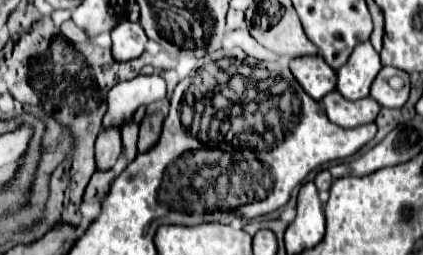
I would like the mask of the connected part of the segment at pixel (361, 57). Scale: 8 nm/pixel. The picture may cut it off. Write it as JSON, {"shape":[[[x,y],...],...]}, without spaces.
{"shape":[[[362,42],[354,48],[348,62],[336,72],[338,74],[336,90],[346,100],[366,98],[380,68],[382,68],[380,54],[372,48],[370,42]]]}

